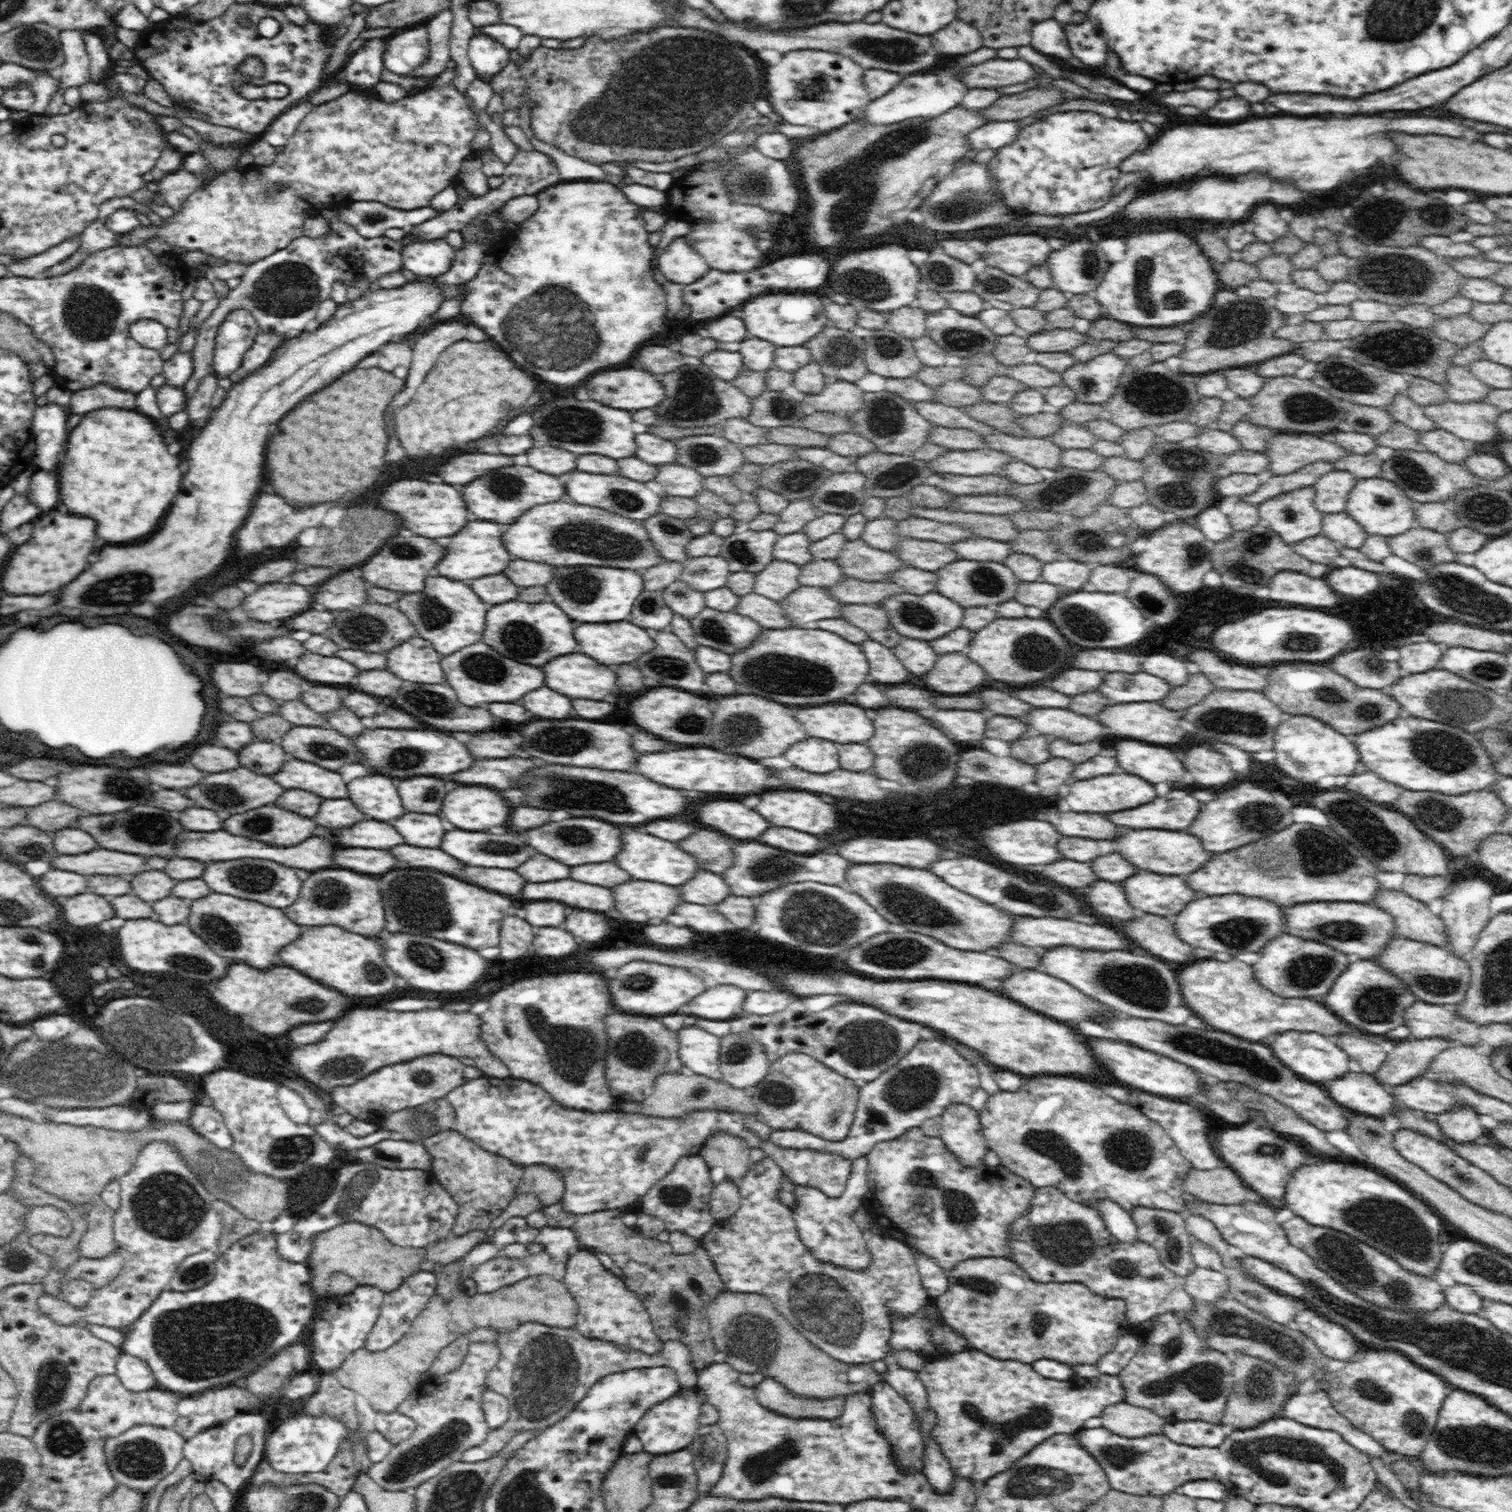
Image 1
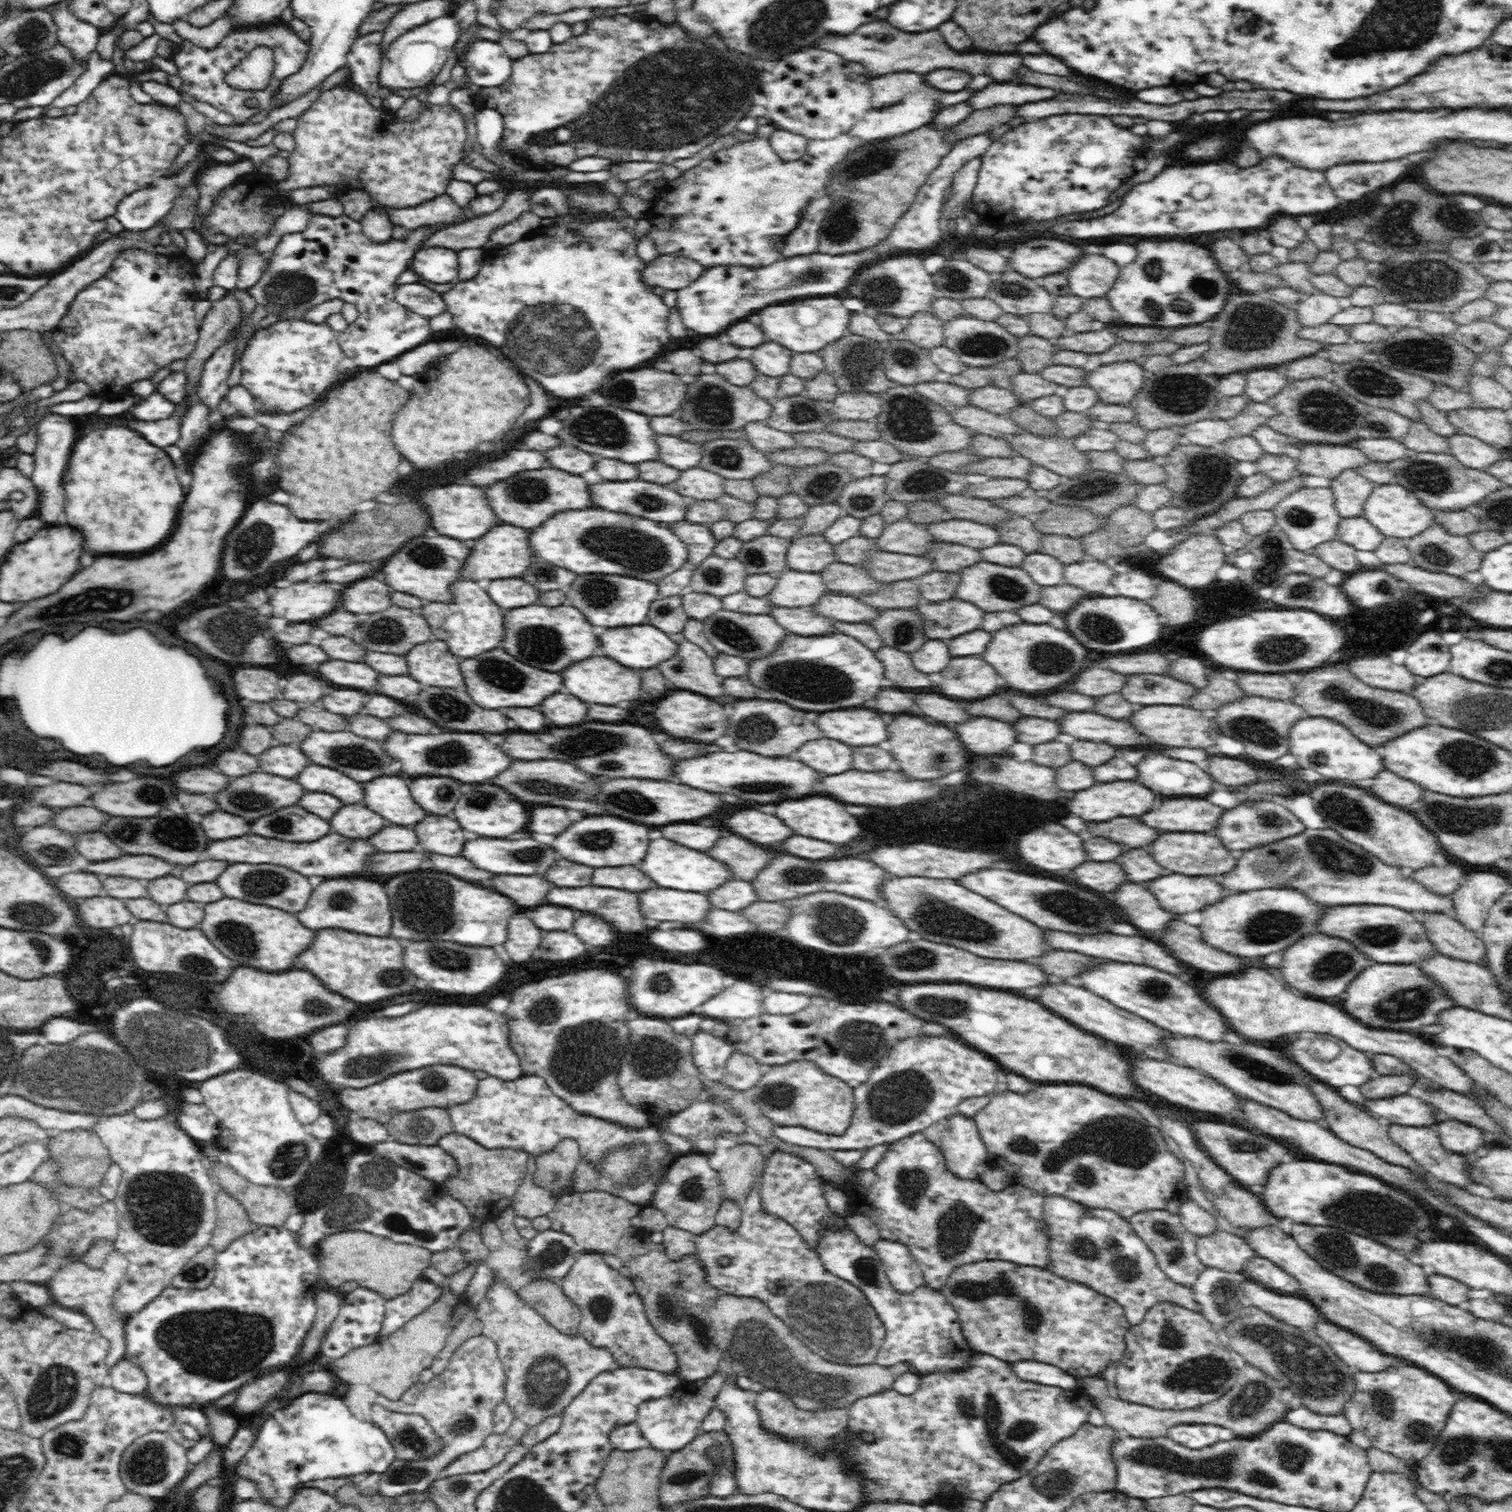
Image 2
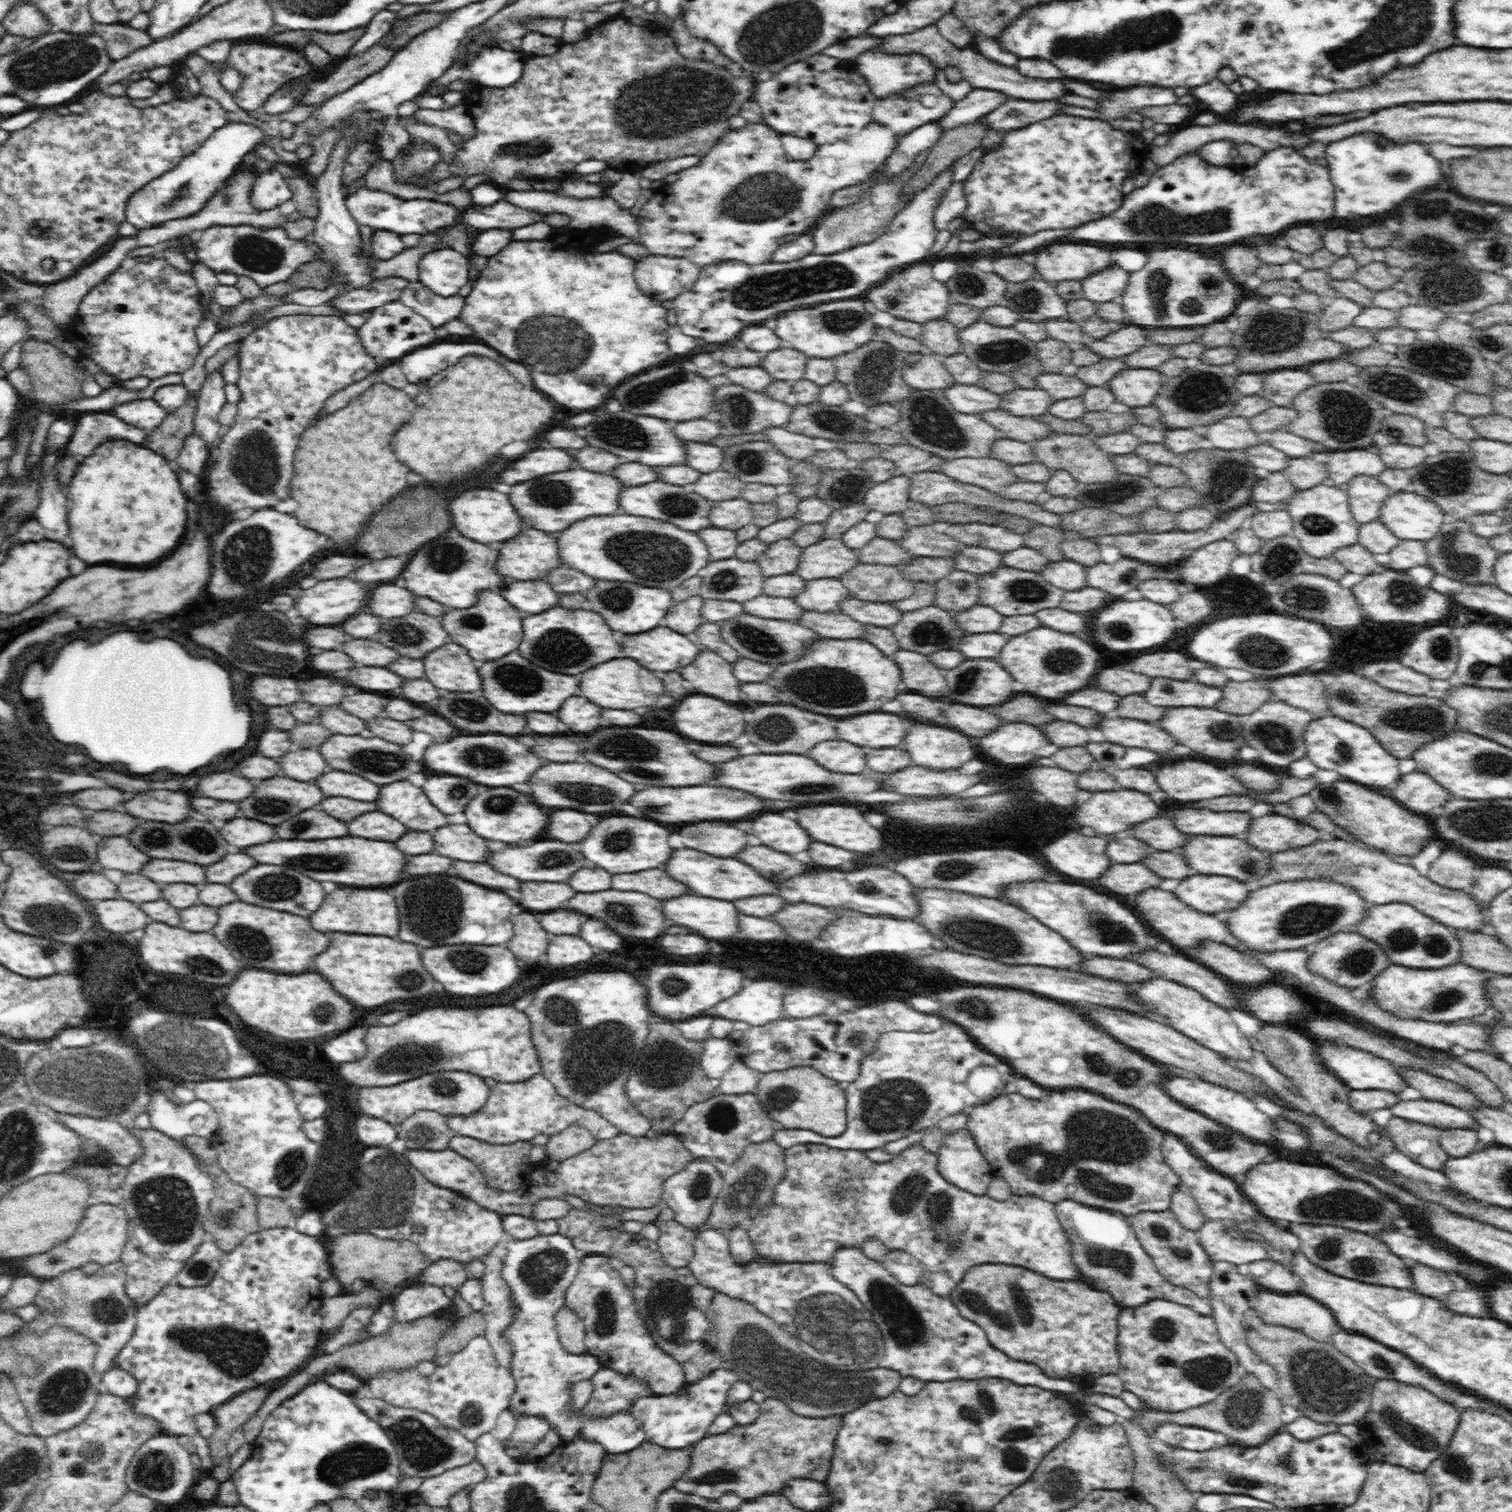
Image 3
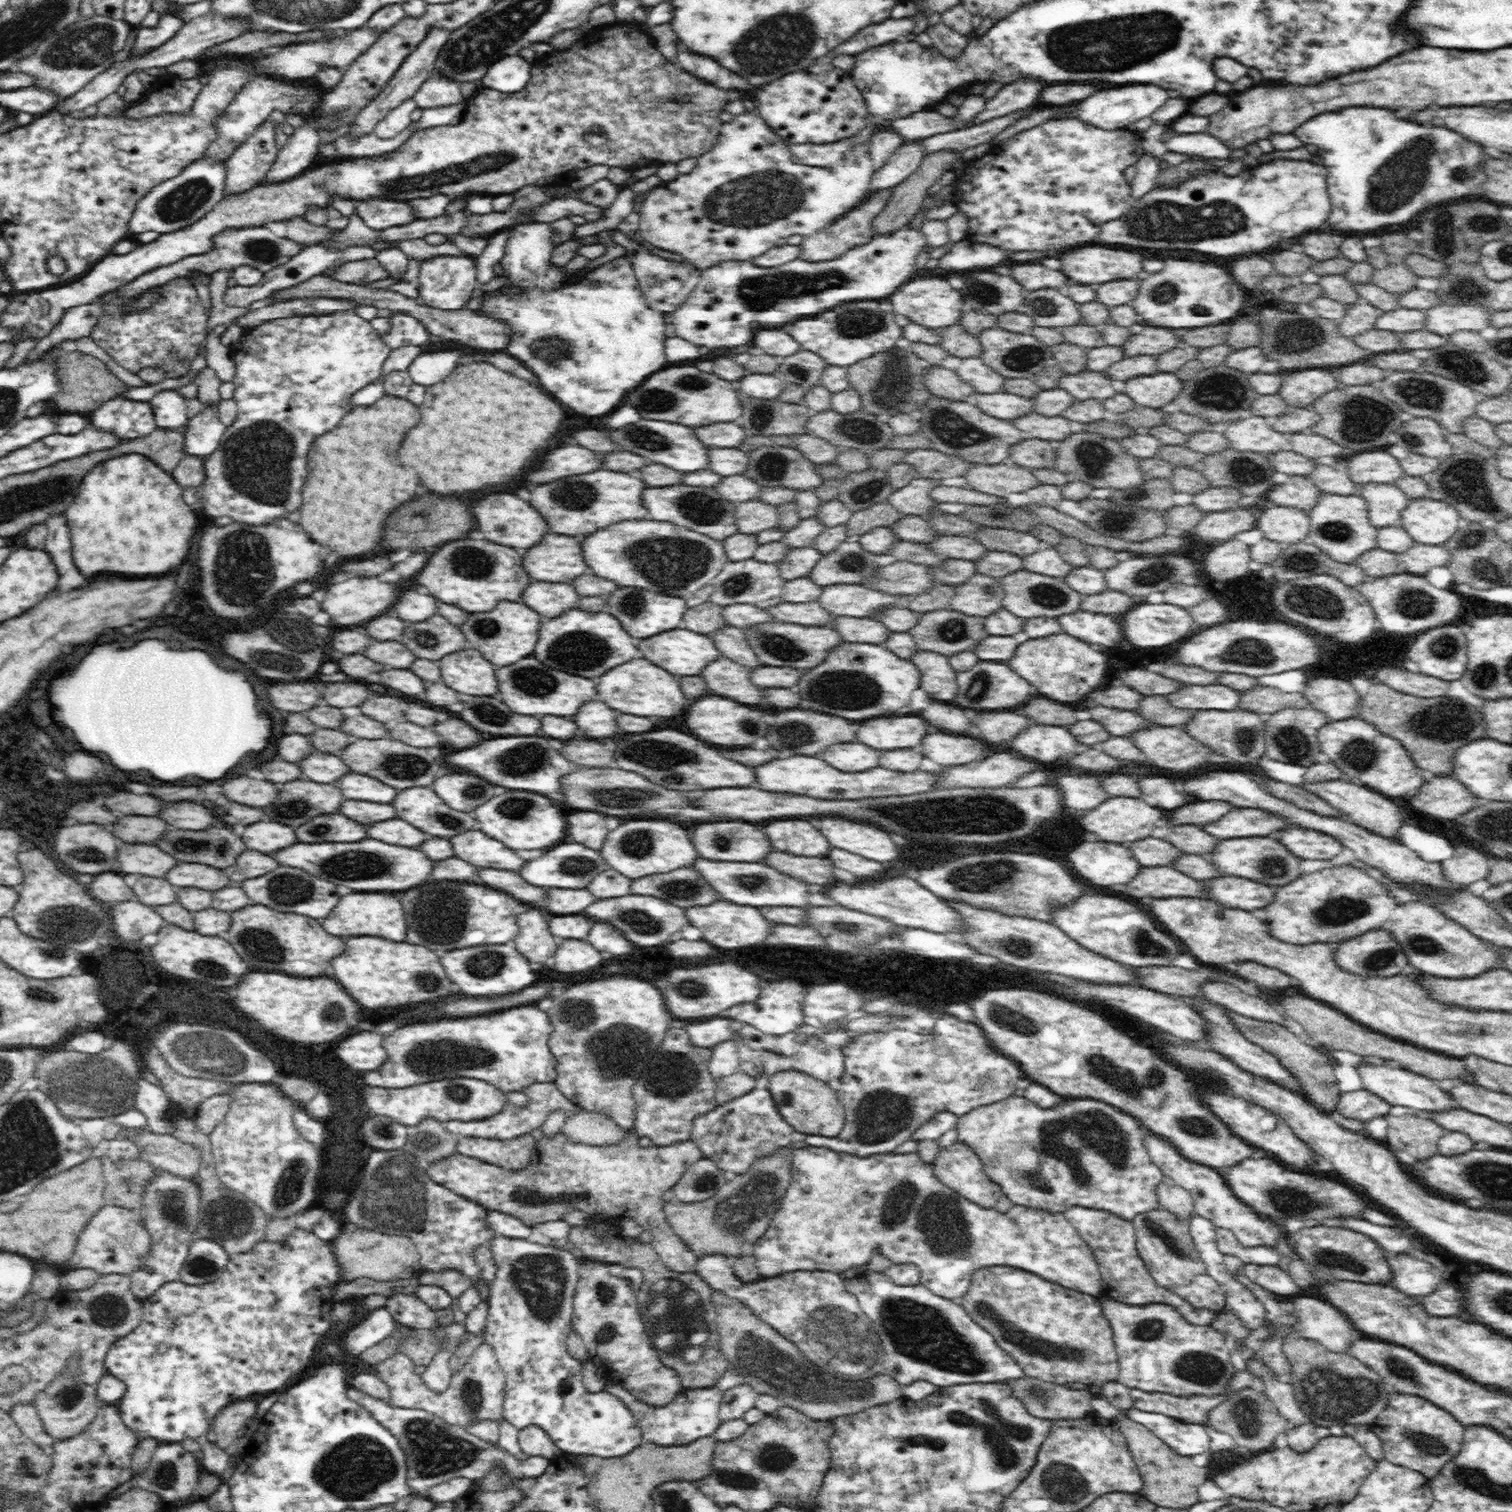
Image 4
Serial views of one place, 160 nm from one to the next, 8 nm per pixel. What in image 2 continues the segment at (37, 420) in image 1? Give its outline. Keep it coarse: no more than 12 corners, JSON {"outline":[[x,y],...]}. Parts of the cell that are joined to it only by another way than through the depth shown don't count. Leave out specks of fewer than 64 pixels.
{"outline":[[49,413],[36,426],[35,512],[64,524],[62,476],[76,442],[70,416]]}

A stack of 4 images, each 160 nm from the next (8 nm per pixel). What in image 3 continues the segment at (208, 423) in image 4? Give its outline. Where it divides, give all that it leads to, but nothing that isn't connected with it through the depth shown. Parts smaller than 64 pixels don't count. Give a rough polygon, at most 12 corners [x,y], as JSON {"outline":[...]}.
{"outline":[[220,368],[206,372],[196,396],[194,430],[208,445],[227,403]]}

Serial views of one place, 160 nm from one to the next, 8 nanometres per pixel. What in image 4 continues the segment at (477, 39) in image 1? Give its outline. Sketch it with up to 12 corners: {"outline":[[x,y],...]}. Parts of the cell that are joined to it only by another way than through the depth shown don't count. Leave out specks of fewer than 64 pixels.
{"outline":[[519,54],[486,68],[482,86],[518,92],[528,84],[531,63]]}

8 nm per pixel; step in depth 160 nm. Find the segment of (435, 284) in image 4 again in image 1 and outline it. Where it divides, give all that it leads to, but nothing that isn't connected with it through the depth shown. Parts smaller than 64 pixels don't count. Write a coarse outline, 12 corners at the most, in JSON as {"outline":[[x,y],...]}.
{"outline":[[444,238],[413,240],[400,258],[418,278],[443,275],[455,249]]}

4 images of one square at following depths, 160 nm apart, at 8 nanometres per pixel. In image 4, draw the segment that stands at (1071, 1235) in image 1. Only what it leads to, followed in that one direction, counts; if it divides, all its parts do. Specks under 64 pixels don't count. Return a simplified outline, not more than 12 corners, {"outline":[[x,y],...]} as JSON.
{"outline":[[1072,1206],[1067,1217],[1092,1249],[1102,1290],[1134,1307],[1171,1304],[1188,1323],[1217,1313],[1157,1286],[1135,1226],[1108,1211]]}

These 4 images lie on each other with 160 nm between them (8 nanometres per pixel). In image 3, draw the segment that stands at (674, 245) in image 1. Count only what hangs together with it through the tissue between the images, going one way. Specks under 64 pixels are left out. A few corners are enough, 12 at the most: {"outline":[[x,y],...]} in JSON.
{"outline":[[649,255],[636,261],[640,290],[673,300],[701,268],[690,259]]}

